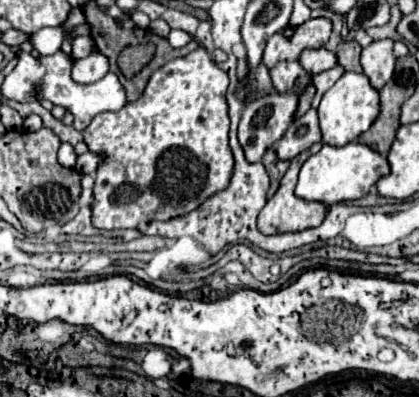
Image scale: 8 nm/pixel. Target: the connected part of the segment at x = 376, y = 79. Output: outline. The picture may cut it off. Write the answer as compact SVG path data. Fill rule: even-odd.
M374 40L370 46L362 50L362 68L364 74L368 76L370 84L380 90L392 78L394 72L394 52L392 52L394 42L392 40Z

